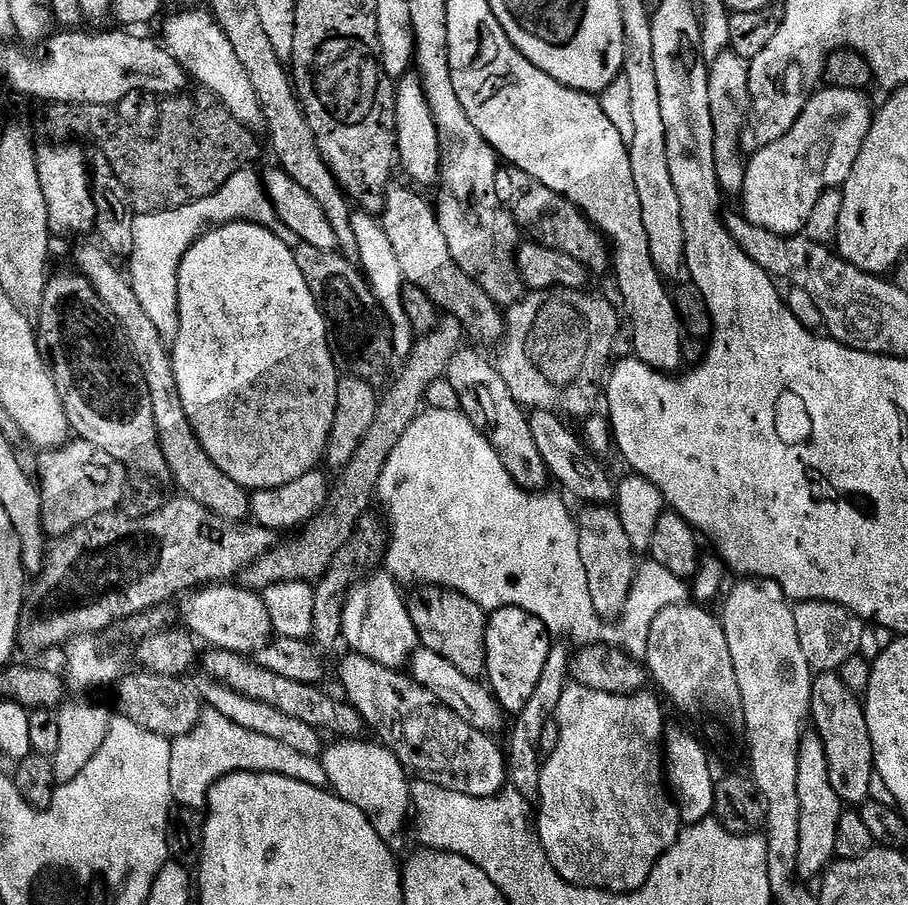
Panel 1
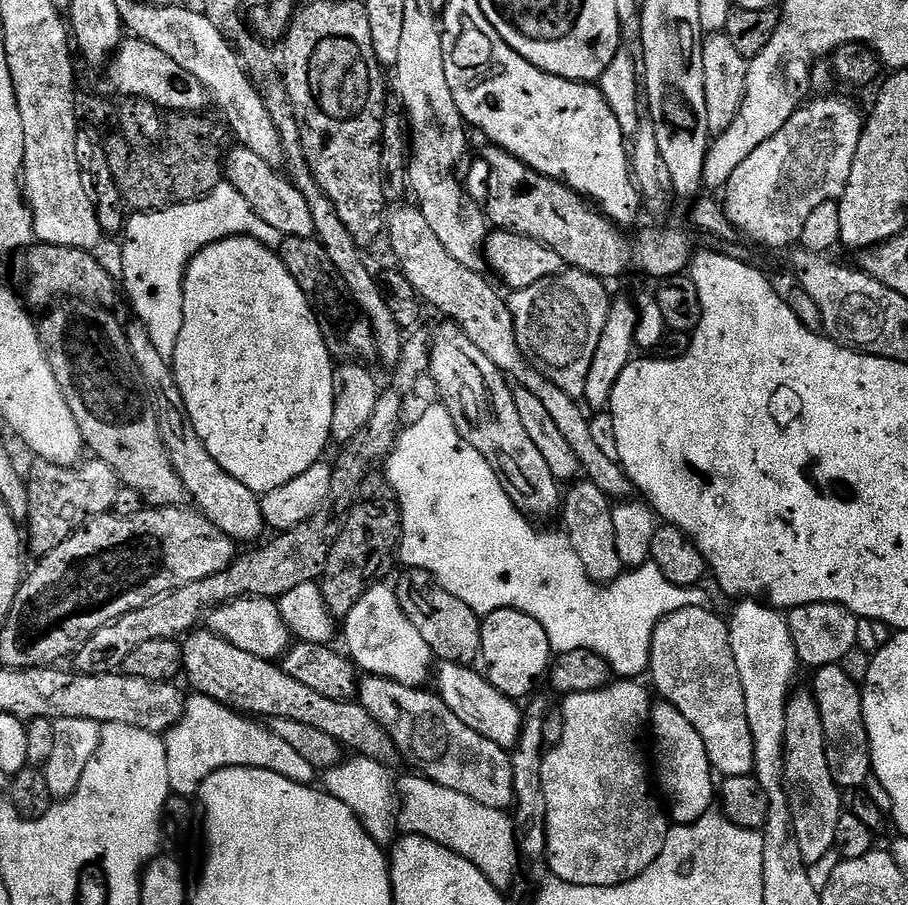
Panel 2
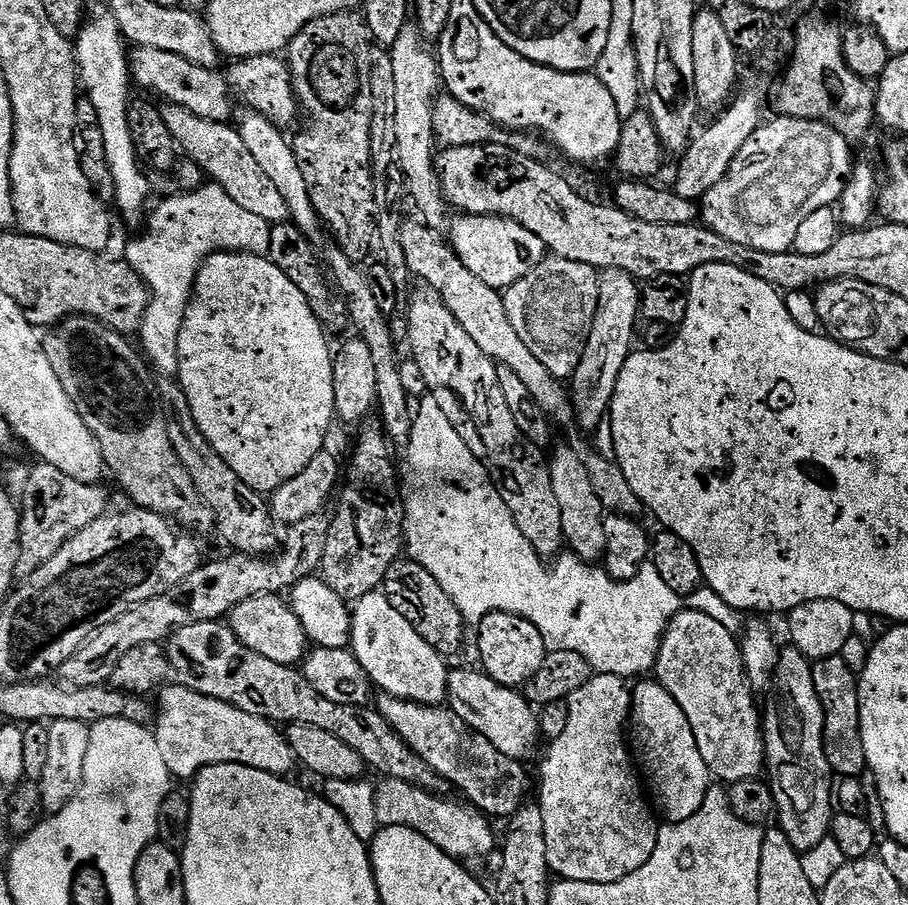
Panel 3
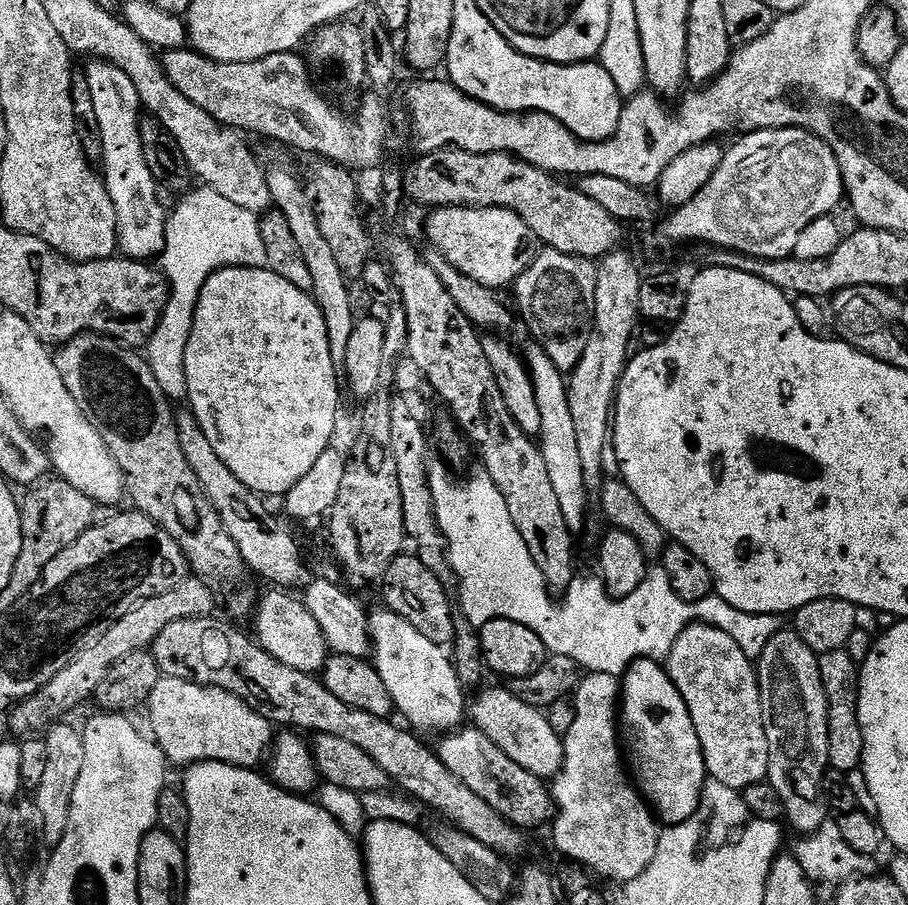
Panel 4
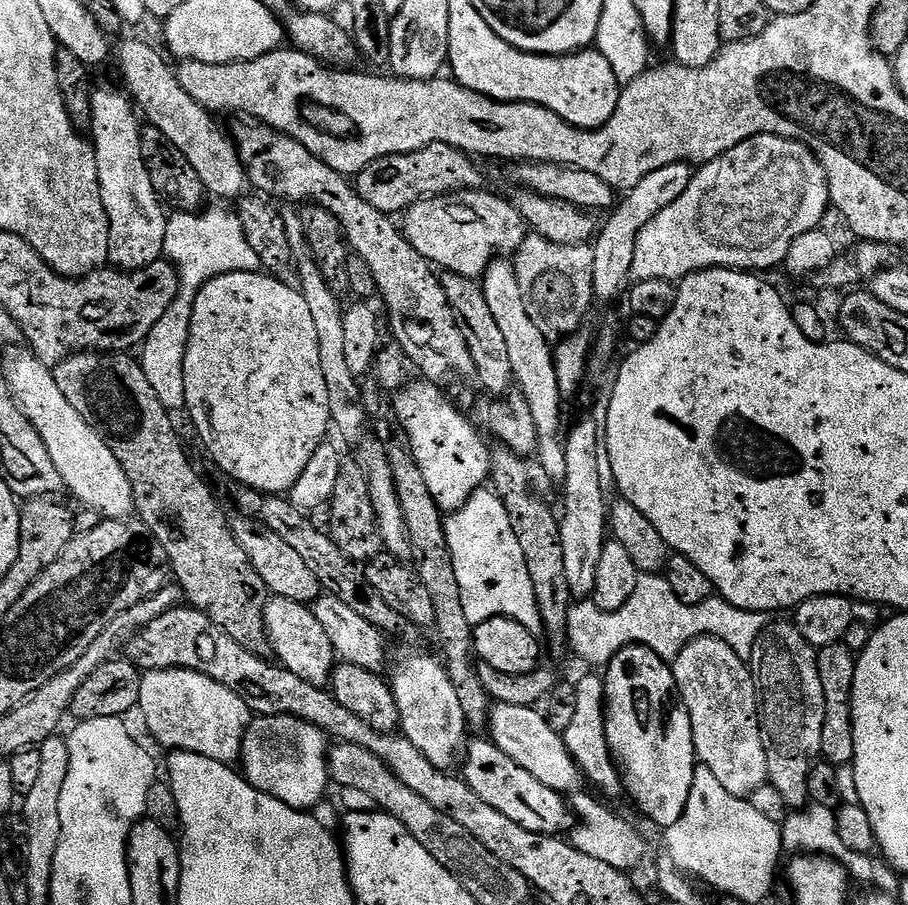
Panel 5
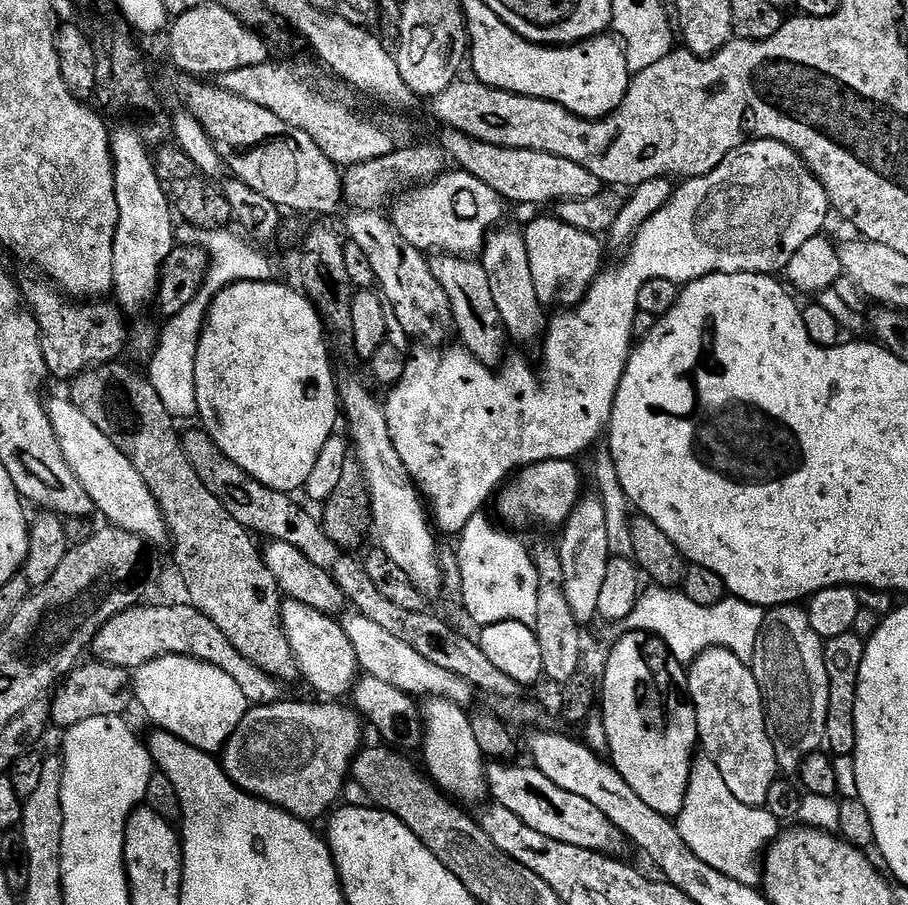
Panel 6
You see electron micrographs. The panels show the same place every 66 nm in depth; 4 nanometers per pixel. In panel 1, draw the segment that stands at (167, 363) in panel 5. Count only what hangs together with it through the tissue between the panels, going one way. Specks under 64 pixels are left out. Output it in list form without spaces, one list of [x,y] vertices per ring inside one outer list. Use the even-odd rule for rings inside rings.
[[[240,169],[206,198],[165,212],[146,212],[132,220],[132,246],[126,276],[134,290],[134,298],[138,298],[138,306],[146,310],[150,322],[158,328],[161,340],[175,340],[180,325],[178,270],[188,247],[204,235],[209,226],[230,224],[233,220],[258,222],[273,217],[272,206],[266,202],[261,175],[252,170],[254,169]]]

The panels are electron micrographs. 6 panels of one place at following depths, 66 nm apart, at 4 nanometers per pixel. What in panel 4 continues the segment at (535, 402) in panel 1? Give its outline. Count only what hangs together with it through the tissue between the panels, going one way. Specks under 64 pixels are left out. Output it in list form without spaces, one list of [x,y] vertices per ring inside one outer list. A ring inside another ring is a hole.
[[[545,247],[537,251],[532,265],[516,279],[516,304],[520,307],[520,316],[528,327],[533,341],[548,355],[550,362],[559,372],[568,374],[578,366],[582,354],[586,350],[586,342],[590,342],[594,310],[596,309],[596,264],[585,256],[562,254],[558,250]]]

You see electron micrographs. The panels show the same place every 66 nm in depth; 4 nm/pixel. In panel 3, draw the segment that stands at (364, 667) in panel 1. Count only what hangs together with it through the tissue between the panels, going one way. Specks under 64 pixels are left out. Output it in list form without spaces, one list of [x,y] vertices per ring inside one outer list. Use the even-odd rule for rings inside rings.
[[[387,694],[379,698],[378,711],[382,718],[394,726],[396,733],[448,785],[457,788],[461,792],[459,795],[472,807],[480,809],[489,818],[510,818],[526,803],[528,776],[524,773],[525,765],[514,758],[506,758],[502,750],[494,750],[488,739],[462,722],[451,707],[419,704]]]

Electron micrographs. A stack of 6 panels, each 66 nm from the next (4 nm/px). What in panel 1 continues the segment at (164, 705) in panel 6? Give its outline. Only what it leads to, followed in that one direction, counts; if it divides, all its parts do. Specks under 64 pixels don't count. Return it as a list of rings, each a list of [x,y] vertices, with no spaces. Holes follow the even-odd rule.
[[[205,707],[198,722],[186,734],[171,741],[170,750],[170,790],[172,799],[184,808],[203,809],[208,802],[208,792],[222,778],[235,772],[265,772],[278,774],[282,778],[294,778],[294,782],[306,782],[315,788],[329,787],[328,775],[323,763],[315,756],[298,754],[291,746],[282,746],[274,738],[254,734],[230,722],[218,710]]]

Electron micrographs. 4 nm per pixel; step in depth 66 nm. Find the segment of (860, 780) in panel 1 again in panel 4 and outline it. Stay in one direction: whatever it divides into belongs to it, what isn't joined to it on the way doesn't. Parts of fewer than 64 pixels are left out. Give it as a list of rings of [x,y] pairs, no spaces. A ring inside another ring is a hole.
[[[845,648],[819,653],[822,686],[828,699],[828,762],[833,772],[849,774],[864,763],[862,726],[858,722],[860,670]]]

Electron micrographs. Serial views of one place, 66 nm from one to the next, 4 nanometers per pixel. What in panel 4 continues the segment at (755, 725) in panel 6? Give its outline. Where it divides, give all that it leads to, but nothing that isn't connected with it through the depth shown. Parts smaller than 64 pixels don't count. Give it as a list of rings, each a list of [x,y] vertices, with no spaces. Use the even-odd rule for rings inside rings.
[[[697,622],[678,634],[666,667],[698,730],[708,776],[739,792],[763,783],[769,770],[769,742],[762,722],[759,675],[751,657],[724,630]]]

